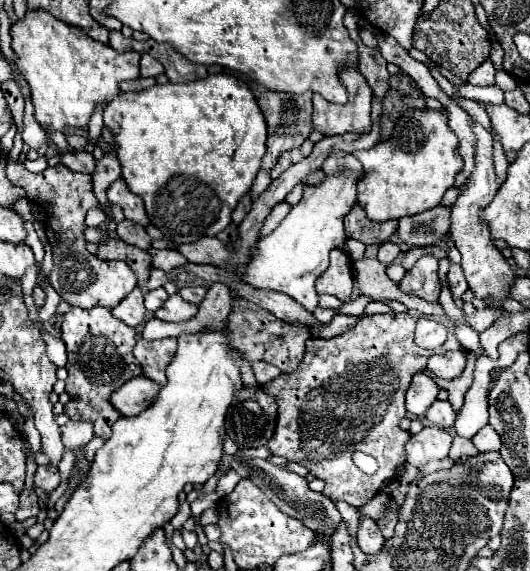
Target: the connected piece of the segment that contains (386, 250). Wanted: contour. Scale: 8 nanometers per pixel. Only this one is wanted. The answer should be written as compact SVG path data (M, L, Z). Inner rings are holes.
M386 241L386 243L380 245L378 259L380 259L384 265L390 265L390 263L398 257L398 253L400 253L400 245L396 245L396 243L392 243L392 241Z

